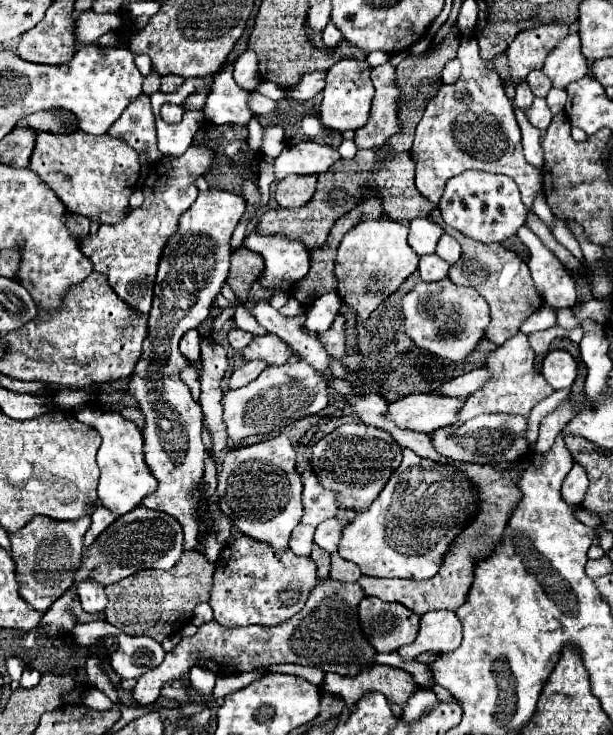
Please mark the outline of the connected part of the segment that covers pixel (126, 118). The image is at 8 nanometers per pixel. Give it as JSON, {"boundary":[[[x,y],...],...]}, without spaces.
{"boundary":[[[139,94],[135,100],[131,100],[119,120],[107,130],[107,134],[125,140],[133,150],[145,154],[149,164],[155,164],[159,162],[159,158],[163,158],[163,154],[159,156],[157,150],[155,116],[151,112],[151,102],[147,94]]]}

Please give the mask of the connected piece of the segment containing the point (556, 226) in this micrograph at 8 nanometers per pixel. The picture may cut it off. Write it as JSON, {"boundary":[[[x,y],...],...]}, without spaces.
{"boundary":[[[555,218],[555,222],[553,222],[553,226],[551,226],[551,234],[555,236],[555,240],[559,242],[559,244],[563,244],[575,258],[583,258],[583,254],[581,254],[581,248],[579,248],[579,244],[577,244],[577,240],[575,240],[575,236],[571,234],[571,230],[565,226],[565,222],[561,220],[561,218]]]}

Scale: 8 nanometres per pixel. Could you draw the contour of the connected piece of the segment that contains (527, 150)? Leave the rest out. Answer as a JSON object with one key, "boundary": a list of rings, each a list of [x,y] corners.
{"boundary":[[[515,106],[515,116],[517,116],[517,122],[519,122],[521,134],[523,134],[523,154],[525,154],[525,160],[531,162],[535,168],[541,168],[543,166],[541,130],[537,130],[535,126],[531,126],[529,120],[525,118],[525,114],[517,110],[517,106]]]}

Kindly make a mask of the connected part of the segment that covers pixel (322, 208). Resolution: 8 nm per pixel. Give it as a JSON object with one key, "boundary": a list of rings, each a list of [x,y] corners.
{"boundary":[[[359,150],[351,160],[337,160],[327,172],[317,174],[317,190],[313,198],[299,206],[299,208],[269,208],[261,214],[255,232],[267,236],[283,234],[289,240],[299,240],[305,244],[307,252],[311,254],[319,246],[325,244],[329,230],[341,214],[347,214],[357,202],[361,202],[363,186],[373,186],[379,190],[383,198],[383,212],[401,222],[411,222],[413,218],[425,218],[435,208],[429,200],[425,200],[413,182],[415,166],[409,154],[389,154],[385,150]]]}

